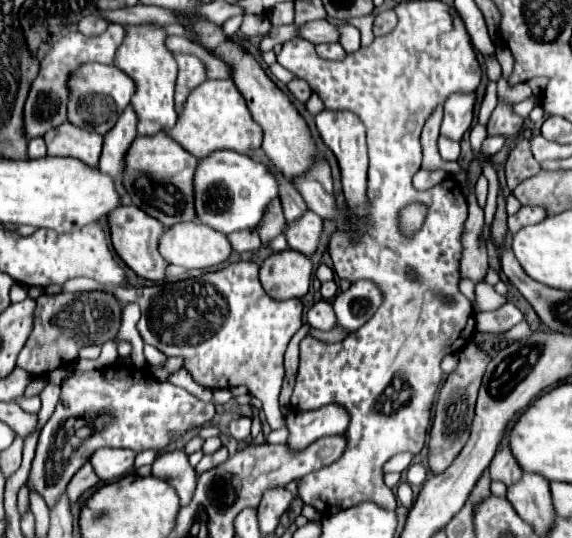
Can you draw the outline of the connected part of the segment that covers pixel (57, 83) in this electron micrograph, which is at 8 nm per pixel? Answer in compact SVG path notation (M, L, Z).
M111 24L97 38L87 38L81 32L69 32L69 34L63 34L55 42L51 52L41 62L41 70L31 86L31 92L29 92L29 98L25 104L25 134L27 134L27 138L43 136L47 130L53 130L59 124L67 122L67 78L69 78L69 74L85 62L113 64L115 50L121 44L123 36L125 36L125 28Z

